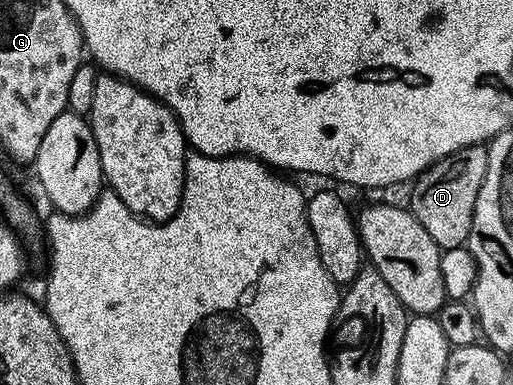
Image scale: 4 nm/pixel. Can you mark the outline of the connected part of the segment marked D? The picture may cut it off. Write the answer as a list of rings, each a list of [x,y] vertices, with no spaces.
[[[484,145],[470,146],[456,160],[442,160],[429,167],[412,183],[413,195],[407,201],[408,209],[413,211],[415,220],[427,228],[427,236],[431,236],[442,251],[464,247],[468,243],[475,200],[487,172],[488,159],[489,152]]]

